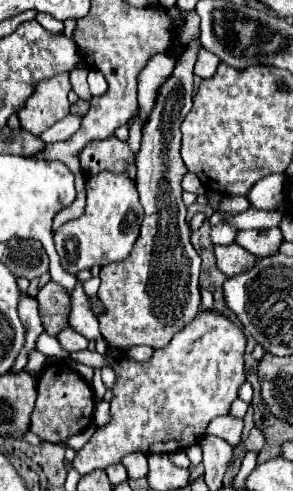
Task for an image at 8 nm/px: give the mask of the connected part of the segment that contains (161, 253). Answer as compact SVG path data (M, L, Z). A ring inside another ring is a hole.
M192 42L184 56L176 62L174 74L170 80L160 88L160 94L156 98L156 106L144 124L144 136L142 136L142 148L136 154L136 188L140 192L140 202L144 206L144 220L140 226L140 236L134 244L134 250L128 254L128 258L102 266L100 270L100 290L98 296L102 304L106 304L106 312L100 318L100 332L106 338L108 346L126 350L128 346L146 344L150 348L162 348L172 340L172 336L184 328L184 324L192 322L196 312L200 310L200 288L198 288L198 276L200 276L200 256L190 244L190 226L186 224L186 206L182 202L182 178L188 172L180 158L180 124L186 118L186 114L192 108L192 80L194 80L194 62L196 52L200 50L200 42Z

